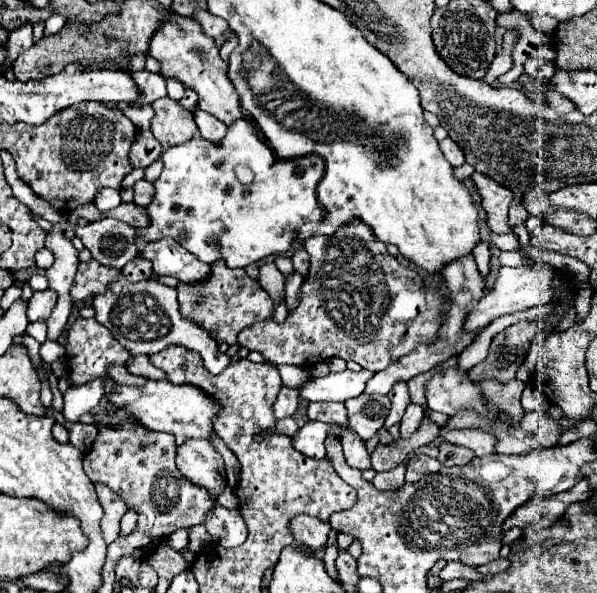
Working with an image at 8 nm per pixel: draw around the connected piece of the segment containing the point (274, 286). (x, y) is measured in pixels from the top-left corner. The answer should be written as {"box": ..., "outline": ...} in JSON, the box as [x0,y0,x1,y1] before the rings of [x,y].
{"box":[260,263,284,317],"outline":[[[274,263],[260,267],[260,285],[270,293],[272,301],[274,301],[274,307],[272,307],[272,313],[270,313],[270,317],[274,317],[276,305],[284,299],[284,275],[276,269]]]}

